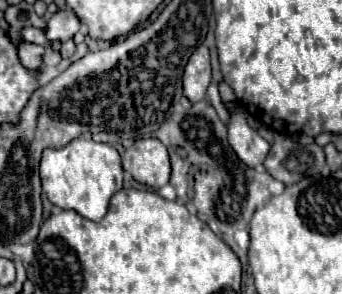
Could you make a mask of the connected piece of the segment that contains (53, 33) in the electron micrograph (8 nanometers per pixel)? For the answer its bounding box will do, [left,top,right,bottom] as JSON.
[45,10,81,46]

